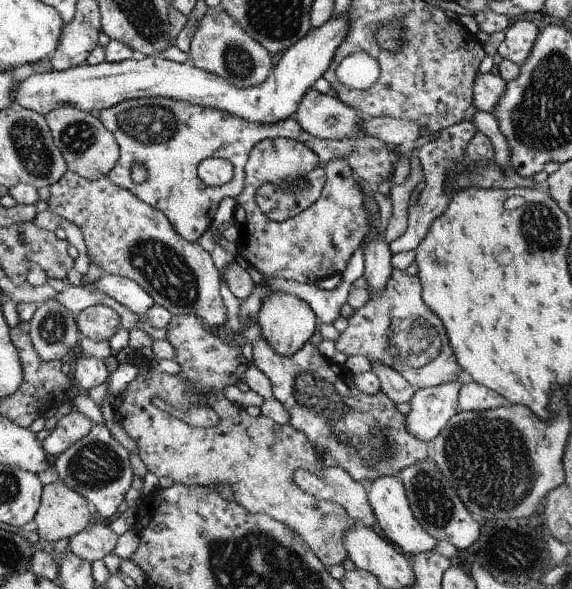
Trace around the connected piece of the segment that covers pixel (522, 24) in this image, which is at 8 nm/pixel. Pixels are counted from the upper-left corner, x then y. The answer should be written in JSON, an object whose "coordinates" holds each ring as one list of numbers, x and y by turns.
{"coordinates":[[520,19,520,21,512,22,506,29,506,39,496,47,497,53,502,59,512,61,522,67,526,63,526,59,530,57,538,35,539,31,532,21]]}

